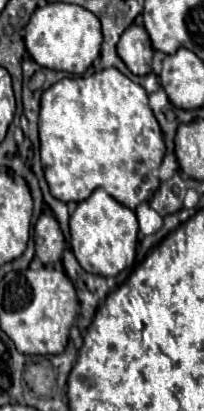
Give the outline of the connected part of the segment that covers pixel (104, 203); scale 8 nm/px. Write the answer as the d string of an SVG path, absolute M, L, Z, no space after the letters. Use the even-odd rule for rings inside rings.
M96 189L86 201L78 203L70 217L70 247L84 271L116 277L130 263L134 263L138 243L138 221L132 209L120 205L104 189Z

